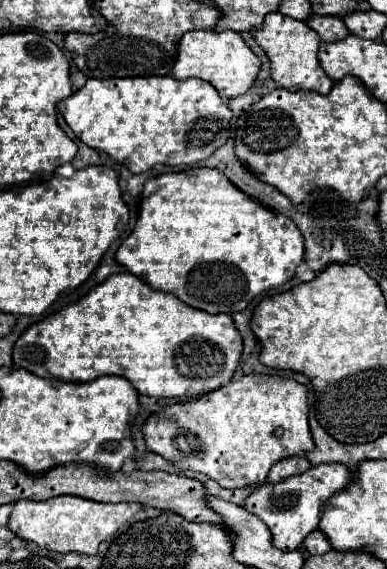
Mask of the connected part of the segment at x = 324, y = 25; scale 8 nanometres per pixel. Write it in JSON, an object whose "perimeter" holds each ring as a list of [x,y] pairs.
{"perimeter":[[[309,16],[307,24],[321,36],[323,42],[337,42],[349,36],[349,30],[339,16]]]}

